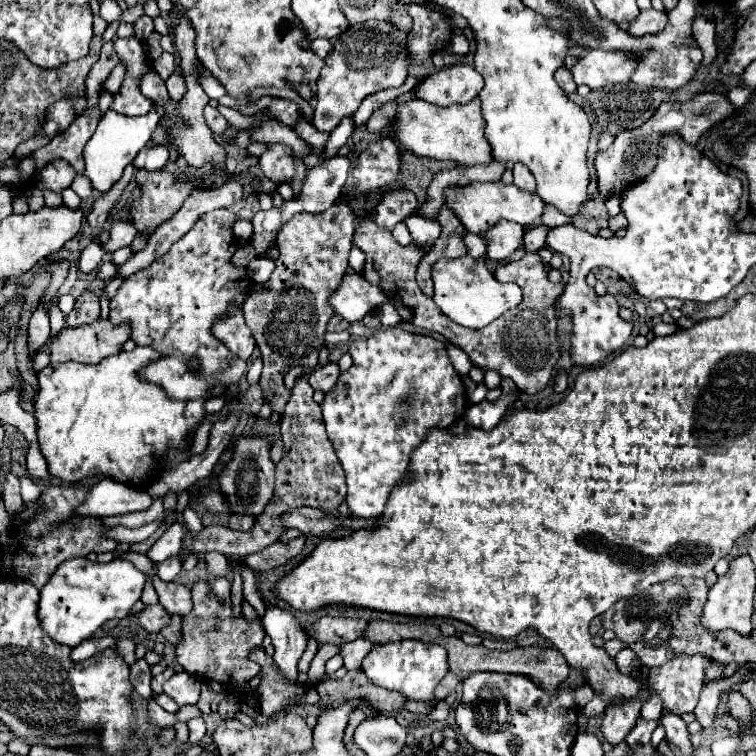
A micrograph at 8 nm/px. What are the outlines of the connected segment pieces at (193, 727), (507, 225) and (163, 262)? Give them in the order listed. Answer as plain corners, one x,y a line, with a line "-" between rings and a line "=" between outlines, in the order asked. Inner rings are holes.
192,718
192,720
188,720
188,730
190,730
190,742
196,744
206,734
206,724
202,718
=
500,220
500,224
494,224
492,228
488,228
488,232
480,234
480,238
484,238
488,248
486,254
492,260
508,258
520,246
522,236
524,236
524,228
508,220
=
212,210
212,212
208,212
208,216
200,216
196,220
196,224
192,226
192,230
188,234
184,234
178,242
174,242
172,248
164,256
154,260
148,268
130,274
122,282
122,286
118,288
116,296
110,302
110,320
114,324
130,322
132,324
130,338
138,346
150,346
152,350
156,350
160,354
160,358
156,362
144,366
138,372
138,376
144,382
158,384
160,388
164,388
164,392
172,400
188,402
188,400
196,400
196,398
206,398
206,396
210,396
212,388
216,388
216,386
228,388
228,386
236,384
246,372
246,362
240,360
238,356
234,356
232,352
228,352
224,348
224,344
220,340
216,340
210,332
212,322
226,312
230,300
244,302
246,294
248,294
248,284
250,284
248,272
244,268
232,266
232,262
230,262
232,254
236,252
236,238
232,232
234,222
236,222
236,216
230,210
-
192,358
198,360
196,368
190,364

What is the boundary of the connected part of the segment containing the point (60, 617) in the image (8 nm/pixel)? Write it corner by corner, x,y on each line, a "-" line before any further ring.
88,558
66,560
56,576
40,590
38,620
42,630
56,642
78,646
88,640
106,620
124,618
144,588
144,574
128,560
98,562

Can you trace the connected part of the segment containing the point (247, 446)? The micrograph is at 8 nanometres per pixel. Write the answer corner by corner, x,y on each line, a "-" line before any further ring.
240,436
234,442
232,458
218,476
220,490
228,496
228,502
234,512
258,516
264,512
264,506
270,502
274,492
274,462
270,458
270,446
272,444
268,436
250,436
250,438

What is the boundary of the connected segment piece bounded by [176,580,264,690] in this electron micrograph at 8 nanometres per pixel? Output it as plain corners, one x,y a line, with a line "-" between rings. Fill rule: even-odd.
204,580
194,584
192,598
194,598
194,610
182,620
184,640
176,646
178,664
186,672
202,676
204,680
218,680
224,686
230,684
248,690
246,682
260,672
258,664
248,660
248,654
252,648
262,644
264,628
258,622
246,620
244,616
238,618
232,616
230,602
226,602
226,606
220,606
210,586

